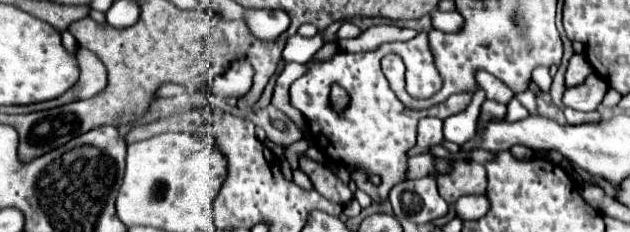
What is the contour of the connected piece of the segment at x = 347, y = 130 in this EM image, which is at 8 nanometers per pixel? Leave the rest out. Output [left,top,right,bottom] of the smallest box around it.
[289,33,471,201]

